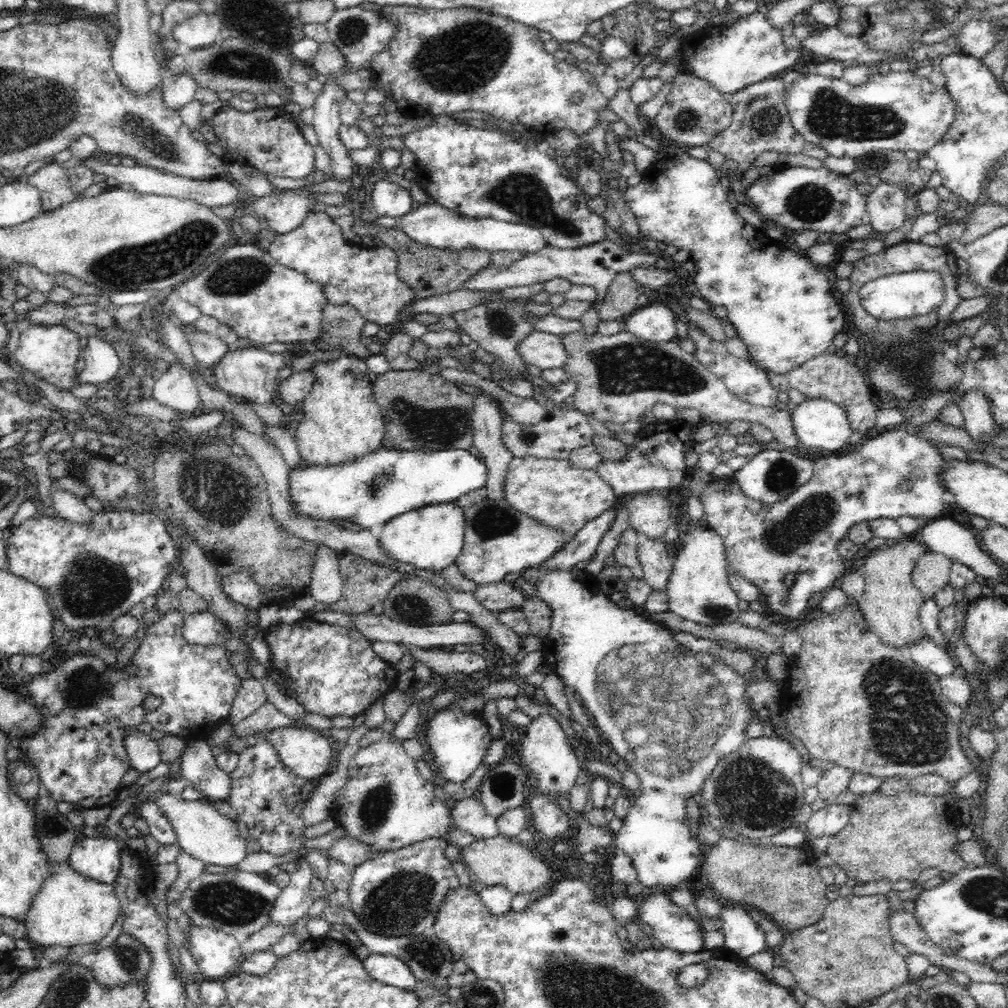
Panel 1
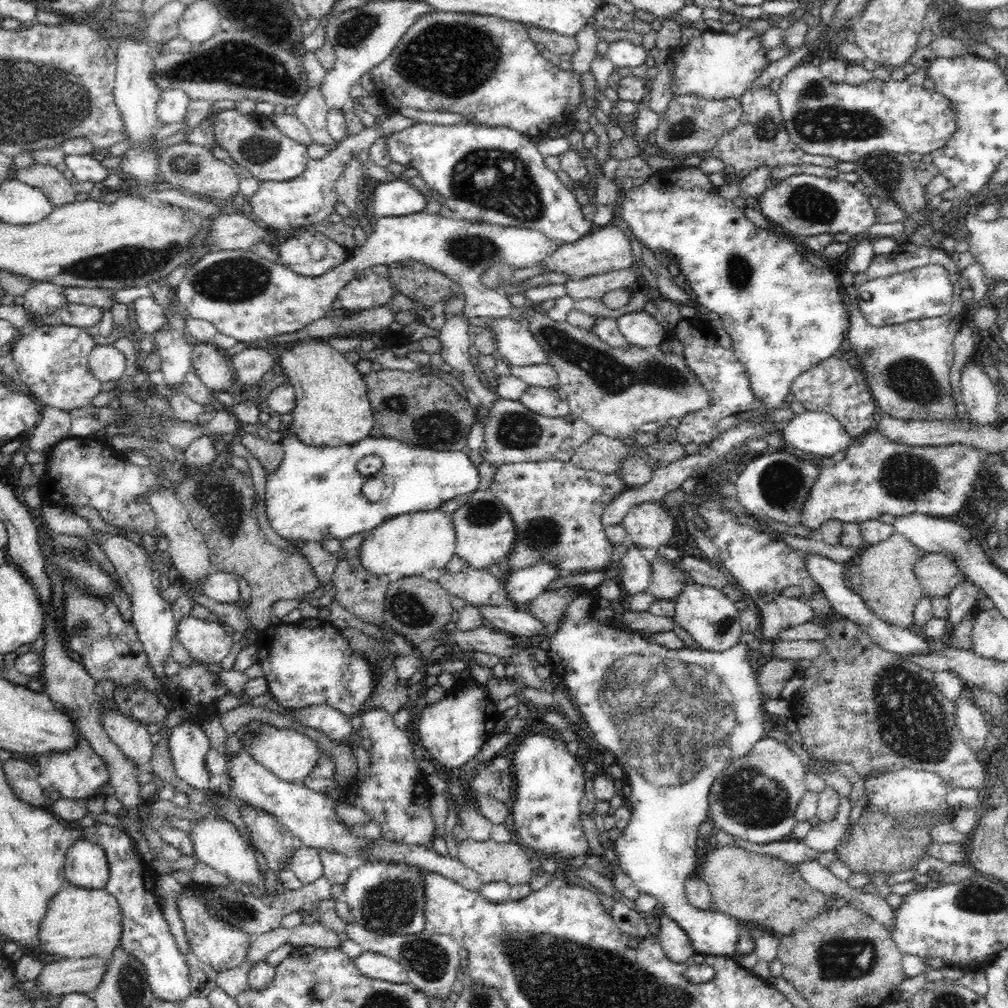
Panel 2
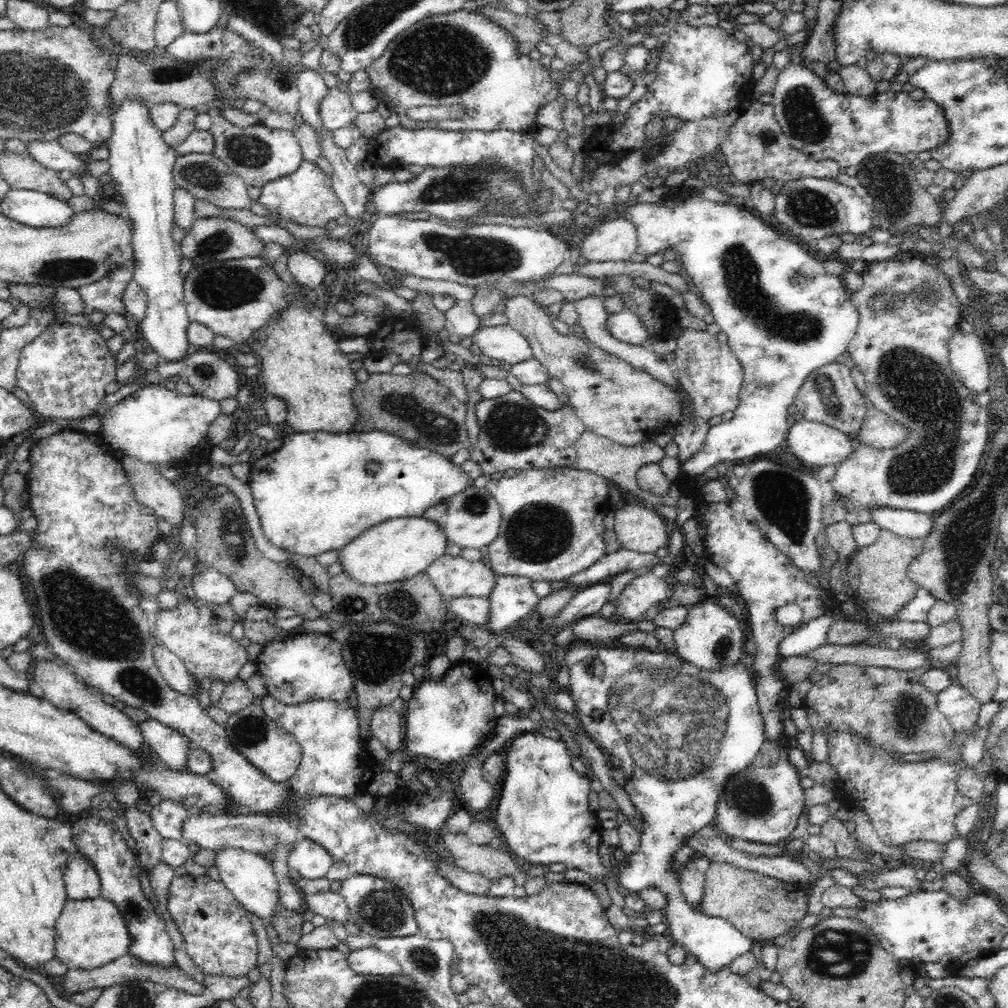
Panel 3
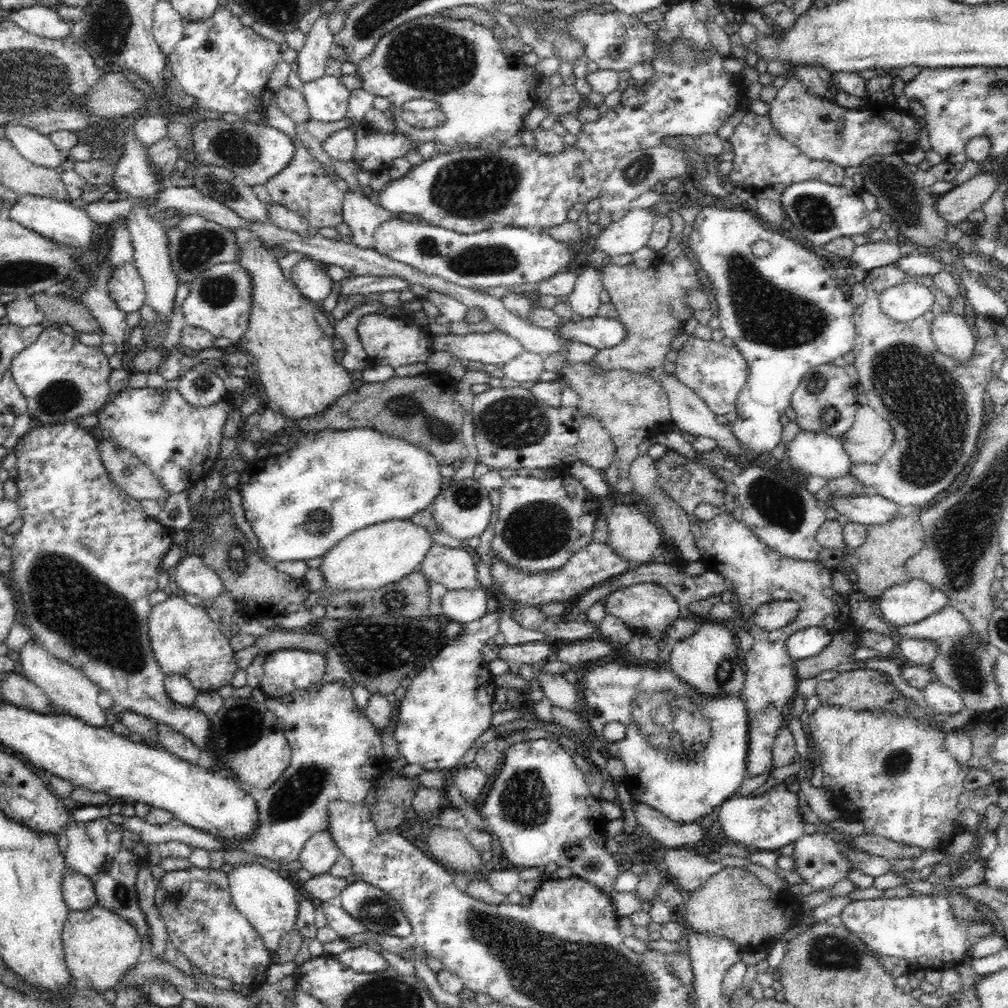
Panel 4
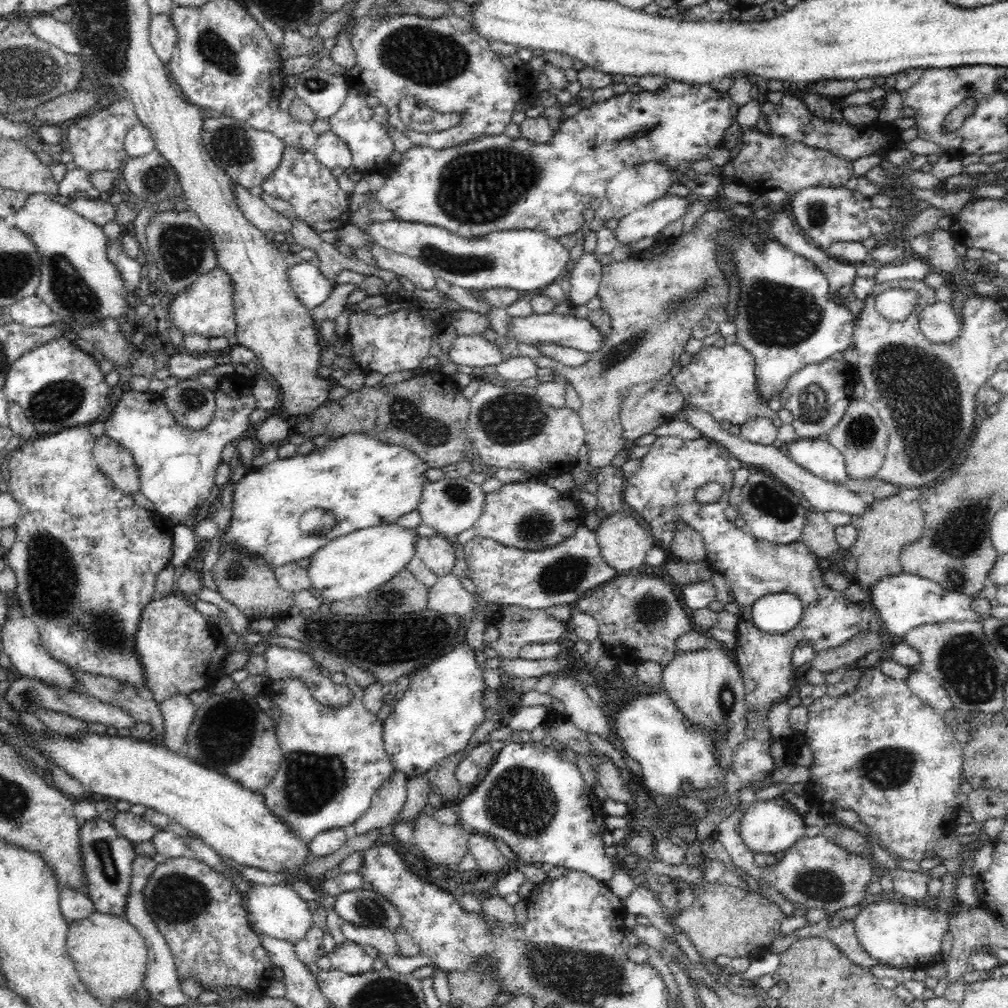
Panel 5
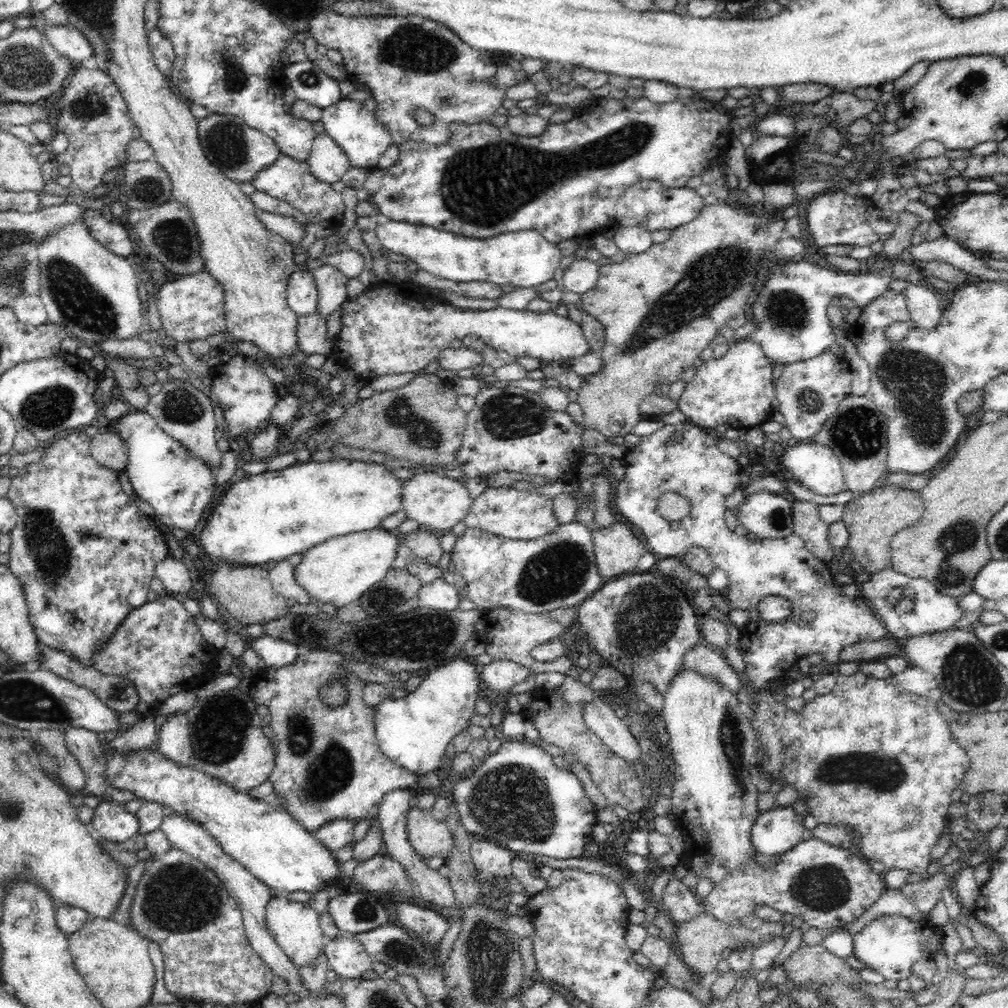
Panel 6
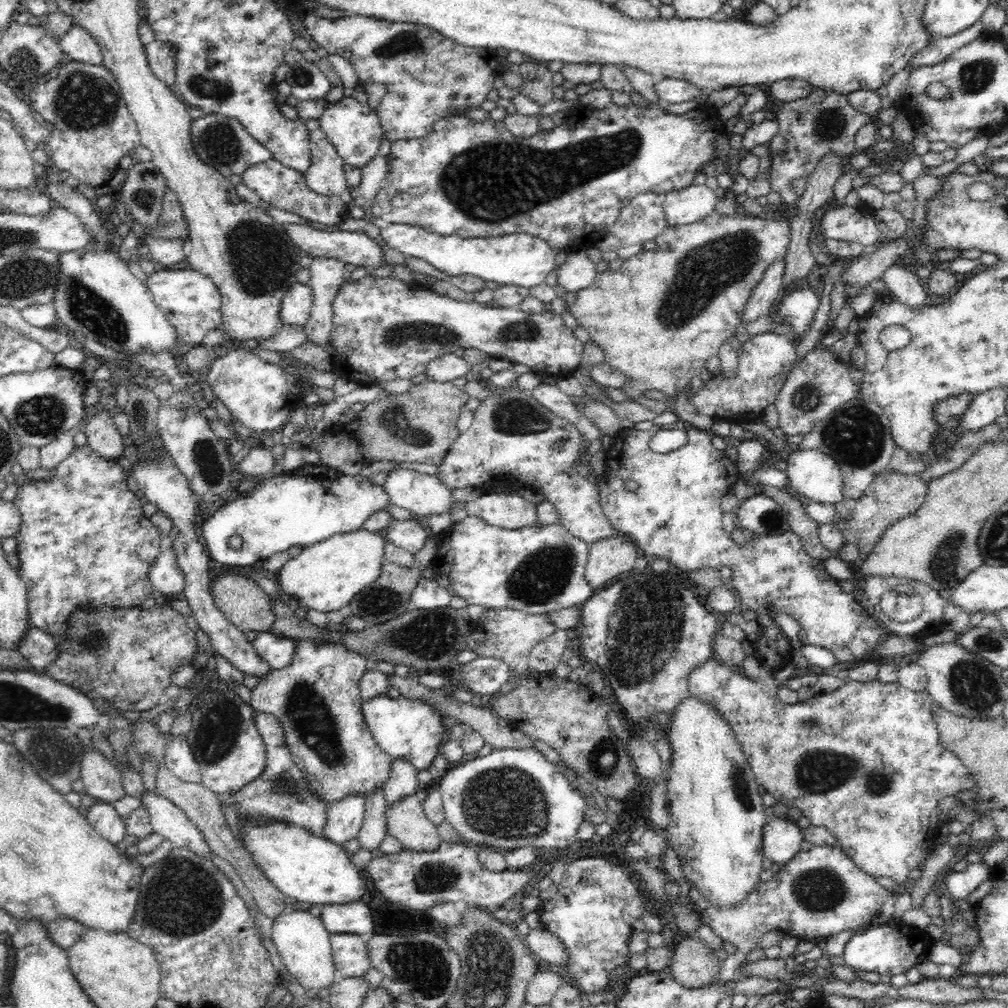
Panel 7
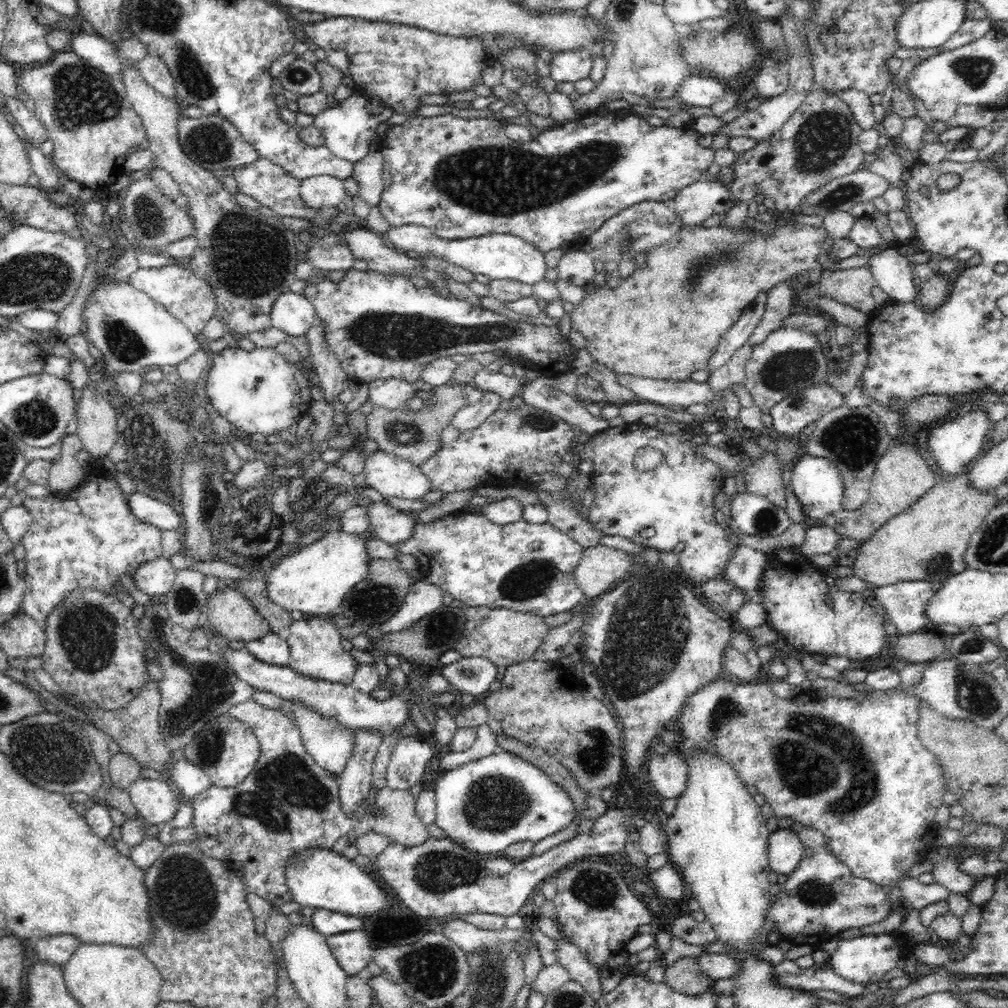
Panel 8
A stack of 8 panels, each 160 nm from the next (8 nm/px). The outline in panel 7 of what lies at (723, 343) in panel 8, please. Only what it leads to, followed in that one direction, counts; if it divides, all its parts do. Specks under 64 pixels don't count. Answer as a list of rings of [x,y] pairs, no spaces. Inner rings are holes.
[[[778,258],[766,268],[762,280],[756,285],[750,295],[746,306],[743,308],[743,316],[738,330],[744,330],[746,322],[752,322],[771,314],[772,305],[779,299],[782,275],[784,274],[784,258]]]

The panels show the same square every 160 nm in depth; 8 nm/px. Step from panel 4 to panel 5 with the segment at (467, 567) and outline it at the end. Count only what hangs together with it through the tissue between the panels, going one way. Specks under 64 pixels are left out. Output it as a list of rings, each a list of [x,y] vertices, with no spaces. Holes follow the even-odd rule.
[[[418,536],[415,544],[415,554],[438,576],[450,574],[454,566],[454,551],[456,548],[442,536]]]

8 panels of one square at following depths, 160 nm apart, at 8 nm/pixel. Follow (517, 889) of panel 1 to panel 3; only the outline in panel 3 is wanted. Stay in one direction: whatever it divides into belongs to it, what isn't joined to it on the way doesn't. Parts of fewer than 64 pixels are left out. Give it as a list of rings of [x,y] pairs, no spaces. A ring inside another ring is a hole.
[[[444,834],[446,851],[452,855],[452,862],[467,872],[481,874],[487,880],[497,881],[505,876],[512,877],[515,884],[524,887],[527,876],[512,854],[494,850],[490,846],[474,845],[465,834]]]

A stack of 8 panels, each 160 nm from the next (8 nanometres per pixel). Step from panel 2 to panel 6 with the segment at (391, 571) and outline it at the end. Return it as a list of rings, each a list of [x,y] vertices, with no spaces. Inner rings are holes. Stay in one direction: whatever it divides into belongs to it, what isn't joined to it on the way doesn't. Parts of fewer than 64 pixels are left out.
[[[379,526],[372,530],[362,532],[353,532],[339,537],[331,537],[325,540],[322,544],[317,544],[315,547],[307,550],[301,559],[301,562],[295,566],[294,580],[307,590],[307,593],[314,599],[320,602],[330,602],[337,608],[352,604],[356,600],[360,600],[374,584],[384,580],[388,571],[393,567],[393,562],[396,560],[397,550],[401,535],[395,531],[388,531]]]

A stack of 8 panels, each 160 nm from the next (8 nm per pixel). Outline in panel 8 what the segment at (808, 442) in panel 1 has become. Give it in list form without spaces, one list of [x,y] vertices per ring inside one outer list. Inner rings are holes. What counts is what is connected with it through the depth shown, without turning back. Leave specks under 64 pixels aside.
[[[803,454],[794,461],[792,468],[792,491],[800,501],[803,514],[807,516],[806,522],[824,520],[824,516],[838,512],[842,509],[844,484],[839,468],[826,458]]]

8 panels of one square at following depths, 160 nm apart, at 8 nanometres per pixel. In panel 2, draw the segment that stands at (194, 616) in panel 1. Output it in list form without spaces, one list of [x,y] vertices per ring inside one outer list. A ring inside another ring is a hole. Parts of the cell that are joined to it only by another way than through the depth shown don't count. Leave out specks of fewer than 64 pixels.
[[[188,615],[178,622],[176,636],[190,656],[218,666],[236,641],[227,627]]]

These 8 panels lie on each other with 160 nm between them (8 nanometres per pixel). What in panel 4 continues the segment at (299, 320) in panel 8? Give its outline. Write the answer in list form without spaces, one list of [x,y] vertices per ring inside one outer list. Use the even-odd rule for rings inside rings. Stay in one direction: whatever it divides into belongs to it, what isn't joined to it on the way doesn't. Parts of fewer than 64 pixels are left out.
[[[303,258],[293,266],[291,282],[302,296],[320,305],[327,296],[330,296],[334,281],[326,271],[320,268],[319,262],[314,259]]]

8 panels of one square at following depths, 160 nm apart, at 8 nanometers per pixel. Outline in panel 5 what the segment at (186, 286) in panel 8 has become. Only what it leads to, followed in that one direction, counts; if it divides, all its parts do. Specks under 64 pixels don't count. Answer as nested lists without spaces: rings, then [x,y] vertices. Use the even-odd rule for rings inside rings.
[[[214,267],[200,275],[190,286],[179,292],[167,306],[171,322],[184,335],[201,335],[208,338],[236,337],[235,285],[230,273],[224,268]]]

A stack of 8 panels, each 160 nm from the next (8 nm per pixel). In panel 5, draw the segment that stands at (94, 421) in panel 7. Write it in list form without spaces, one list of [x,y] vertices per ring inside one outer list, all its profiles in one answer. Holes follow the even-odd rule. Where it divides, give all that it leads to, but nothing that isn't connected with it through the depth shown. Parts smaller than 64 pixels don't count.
[[[104,434],[93,444],[93,457],[98,468],[125,494],[140,492],[140,472],[132,453]]]

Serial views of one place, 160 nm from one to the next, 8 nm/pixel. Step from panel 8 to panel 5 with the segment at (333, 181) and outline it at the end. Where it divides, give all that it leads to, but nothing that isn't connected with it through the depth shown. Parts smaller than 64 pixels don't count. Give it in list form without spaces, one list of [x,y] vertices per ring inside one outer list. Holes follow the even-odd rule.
[[[332,131],[321,134],[312,150],[316,160],[331,170],[335,170],[337,166],[342,169],[353,166],[353,156],[348,145],[342,143]]]

